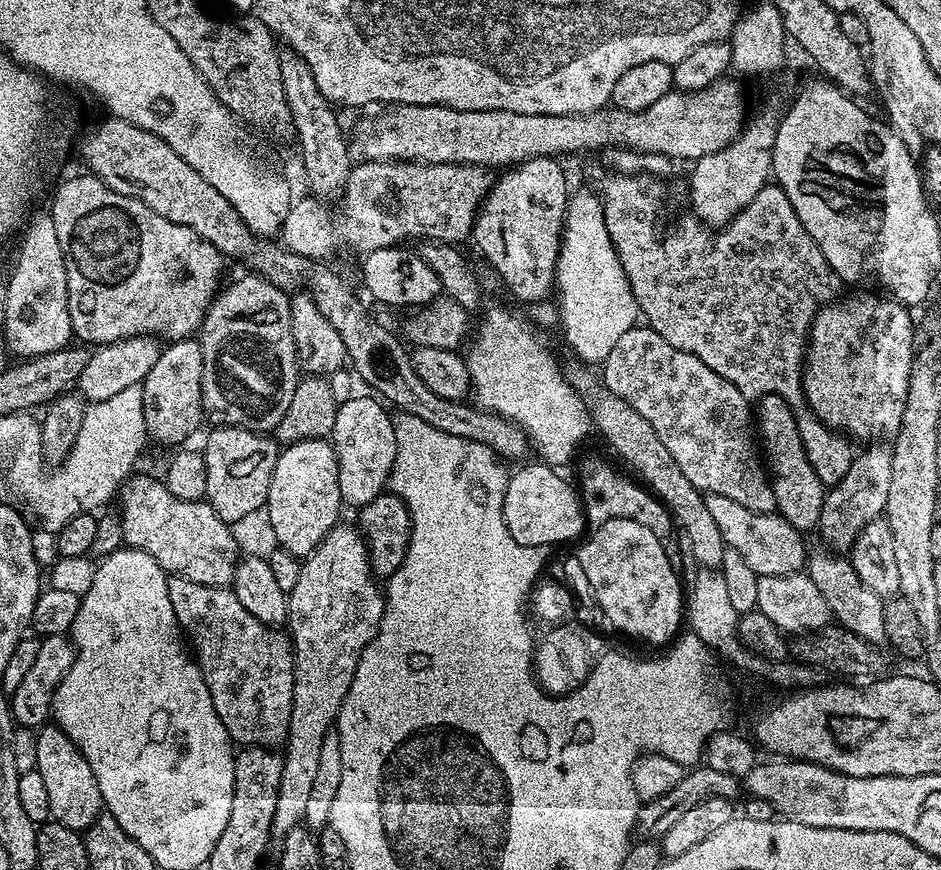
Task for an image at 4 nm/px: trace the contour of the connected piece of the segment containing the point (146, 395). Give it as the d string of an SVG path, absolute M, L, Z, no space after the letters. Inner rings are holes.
M199 339L171 341L161 351L158 362L154 362L154 370L146 374L142 387L142 404L149 437L160 444L183 445L187 441L184 439L194 435L200 423L206 420L202 406L202 350Z

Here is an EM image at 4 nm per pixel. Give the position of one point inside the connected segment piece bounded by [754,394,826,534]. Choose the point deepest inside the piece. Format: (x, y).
(798, 493)

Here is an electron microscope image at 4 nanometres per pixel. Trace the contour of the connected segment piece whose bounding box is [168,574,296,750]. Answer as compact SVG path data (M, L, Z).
M172 574L168 578L168 593L170 594L170 602L174 606L174 614L178 618L183 635L194 653L196 663L200 666L200 673L206 682L206 690L210 690L210 702L214 702L214 710L218 710L218 718L222 718L222 726L226 726L230 739L240 746L279 749L288 738L290 710L294 702L296 658L292 654L291 639L283 631L273 627L273 625L258 622L258 618L254 618L254 614L250 614L250 610L246 610L246 606L242 606L242 602L238 602L235 591L231 587L215 588L214 586L202 586L198 582L190 582L190 578L186 578L183 574Z

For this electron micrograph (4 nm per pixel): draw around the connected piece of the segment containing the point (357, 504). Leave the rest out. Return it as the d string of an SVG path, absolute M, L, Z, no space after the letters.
M372 394L350 398L350 402L336 409L330 443L338 458L340 503L347 507L349 504L352 510L366 506L366 502L374 502L374 498L381 496L389 487L392 479L397 438L396 425L387 411L389 409Z

